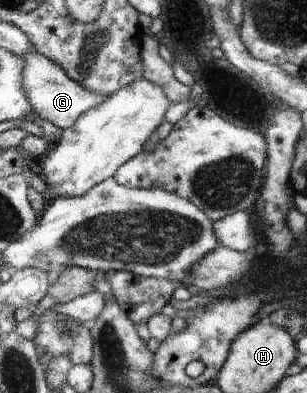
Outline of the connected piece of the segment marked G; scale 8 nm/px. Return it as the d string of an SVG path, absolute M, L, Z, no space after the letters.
M35 50L29 52L24 57L24 60L23 85L25 86L27 99L31 106L33 106L33 111L41 119L49 121L63 131L71 129L80 116L83 116L85 112L93 110L97 104L101 104L107 98L103 94L91 92L91 90L76 84L67 77L67 74L57 64L53 64L51 60L48 60Z

